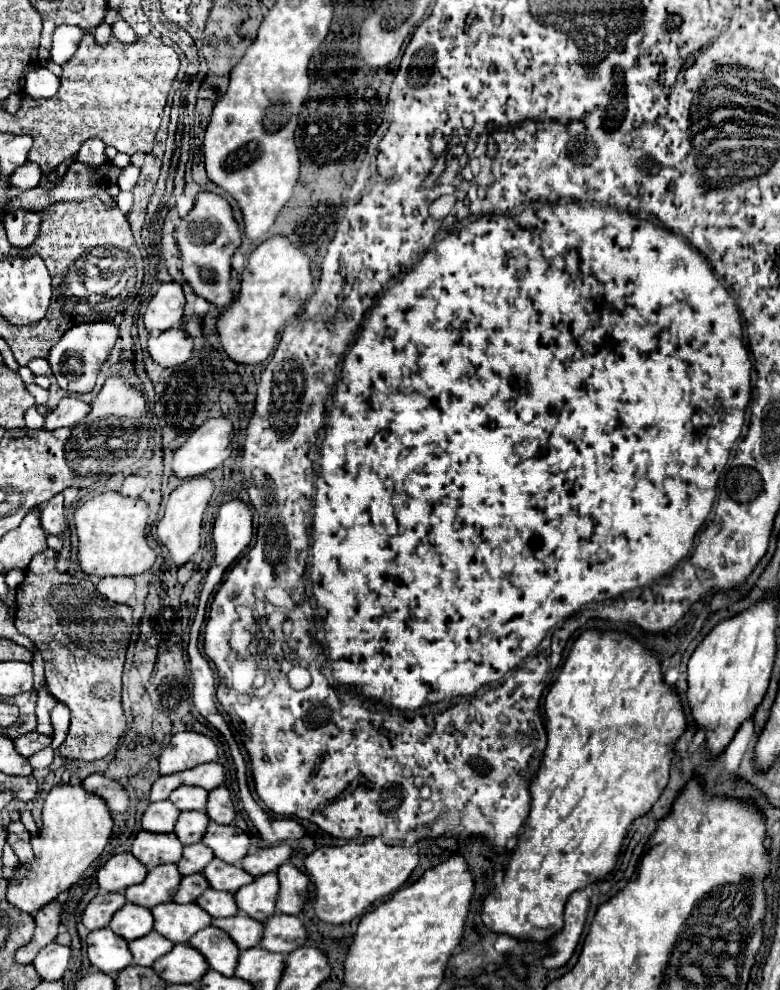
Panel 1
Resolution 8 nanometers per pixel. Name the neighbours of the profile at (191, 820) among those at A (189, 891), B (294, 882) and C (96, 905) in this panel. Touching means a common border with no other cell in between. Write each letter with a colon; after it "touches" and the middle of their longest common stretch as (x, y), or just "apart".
A: apart
B: apart
C: apart

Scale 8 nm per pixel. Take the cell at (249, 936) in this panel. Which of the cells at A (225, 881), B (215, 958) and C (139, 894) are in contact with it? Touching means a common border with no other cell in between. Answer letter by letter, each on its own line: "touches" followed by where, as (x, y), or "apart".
A: apart
B: touches (228, 934)
C: apart

